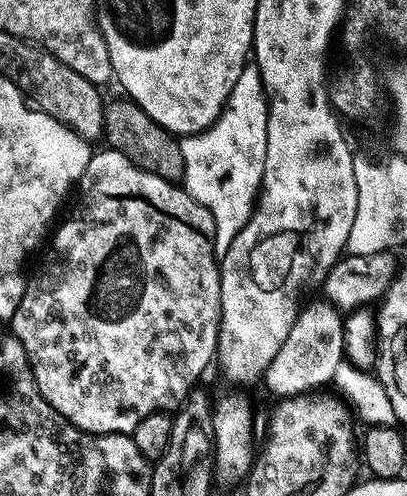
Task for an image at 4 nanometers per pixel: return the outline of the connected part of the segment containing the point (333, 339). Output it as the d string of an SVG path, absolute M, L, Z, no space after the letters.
M306 302L297 313L295 325L291 325L291 333L287 333L287 341L283 341L283 349L275 353L275 361L267 365L263 376L266 383L277 397L300 392L309 385L317 387L332 380L337 374L337 367L343 362L345 355L343 315L333 303Z

